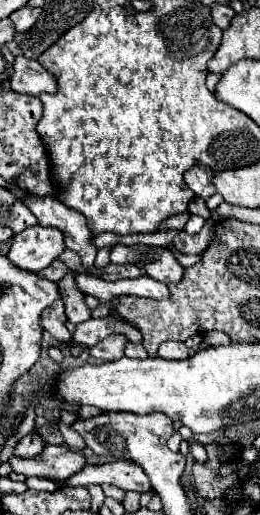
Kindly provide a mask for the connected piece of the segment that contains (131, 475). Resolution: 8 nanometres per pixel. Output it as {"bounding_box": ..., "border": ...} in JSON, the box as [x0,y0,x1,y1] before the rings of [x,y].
{"bounding_box":[67,462,155,494],"border":[[[109,462],[103,466],[87,464],[81,472],[69,478],[67,486],[89,486],[89,484],[113,484],[125,492],[155,494],[145,470],[133,462]]]}

